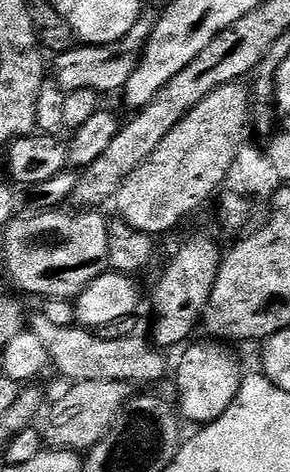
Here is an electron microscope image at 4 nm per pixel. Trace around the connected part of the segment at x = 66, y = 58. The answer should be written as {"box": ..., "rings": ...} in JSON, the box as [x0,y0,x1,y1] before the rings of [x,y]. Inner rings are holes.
{"box":[51,17,153,97],"rings":[[[142,17],[127,33],[127,37],[123,37],[119,41],[107,45],[95,45],[94,43],[74,45],[68,51],[60,52],[54,58],[57,60],[51,63],[52,78],[66,93],[79,89],[91,89],[96,91],[98,96],[105,97],[108,91],[120,92],[133,70],[137,68],[137,62],[141,60],[141,50],[153,31],[153,25],[152,18]]]}

